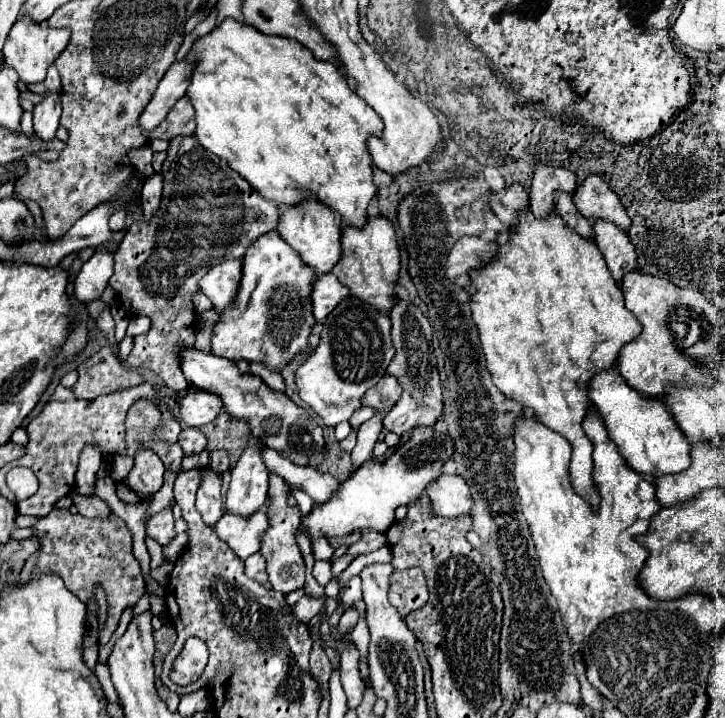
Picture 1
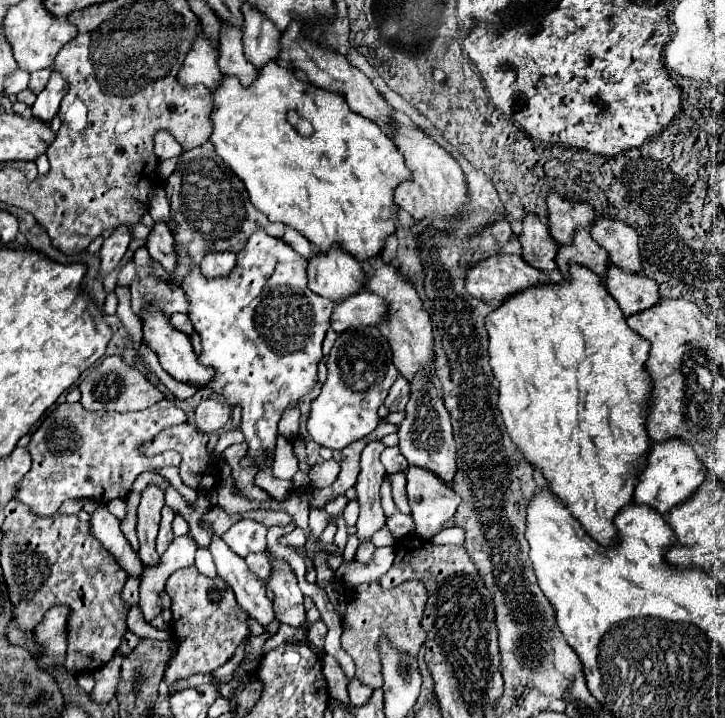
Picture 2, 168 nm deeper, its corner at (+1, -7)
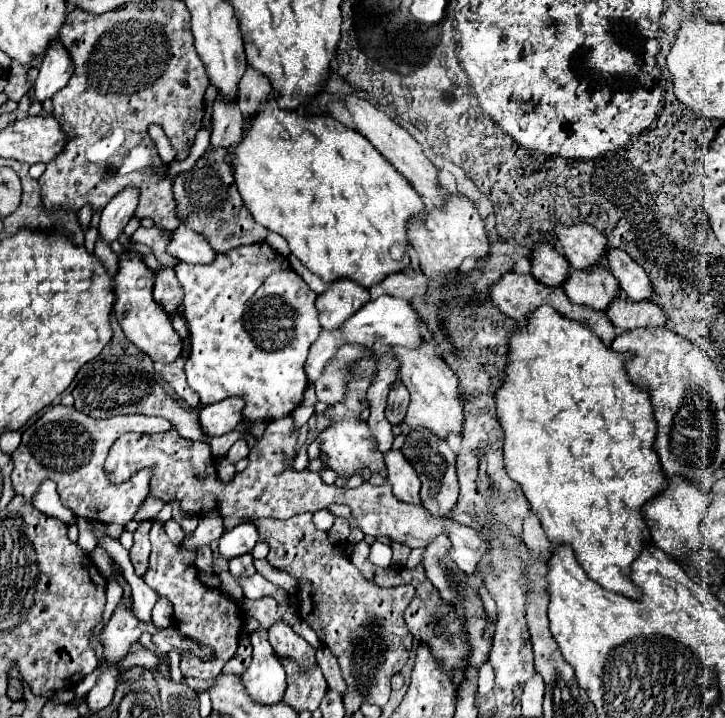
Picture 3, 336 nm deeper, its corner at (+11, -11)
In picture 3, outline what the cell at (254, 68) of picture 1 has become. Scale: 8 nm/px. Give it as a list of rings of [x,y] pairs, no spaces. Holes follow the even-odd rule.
[[[270,97],[260,103],[256,115],[246,119],[242,139],[236,143],[236,147],[232,145],[226,151],[236,177],[236,187],[242,195],[244,207],[252,213],[252,217],[266,229],[282,235],[288,241],[290,251],[312,273],[320,275],[324,283],[332,283],[316,299],[316,309],[324,329],[340,327],[348,315],[370,301],[370,293],[364,287],[372,287],[388,273],[408,267],[410,257],[406,253],[406,223],[410,217],[424,215],[424,203],[408,179],[404,179],[404,175],[396,171],[396,167],[382,157],[382,153],[358,131],[342,125],[330,115],[300,115],[298,111],[280,109],[278,101]]]

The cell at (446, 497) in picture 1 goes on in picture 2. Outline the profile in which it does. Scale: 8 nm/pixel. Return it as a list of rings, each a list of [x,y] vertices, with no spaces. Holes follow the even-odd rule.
[[[412,465],[406,471],[406,495],[416,523],[416,537],[422,541],[434,537],[460,505],[460,497],[450,485],[438,481],[428,469]]]

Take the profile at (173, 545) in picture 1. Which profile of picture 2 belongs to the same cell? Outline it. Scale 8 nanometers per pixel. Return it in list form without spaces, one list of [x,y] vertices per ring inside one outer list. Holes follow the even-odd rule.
[[[197,545],[194,565],[197,567],[199,573],[209,578],[214,579],[217,576],[216,566],[208,548],[204,549]]]

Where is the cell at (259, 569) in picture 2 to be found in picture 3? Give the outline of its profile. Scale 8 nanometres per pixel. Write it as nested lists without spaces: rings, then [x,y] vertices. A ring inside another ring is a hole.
[[[240,555],[236,559],[230,559],[230,573],[234,575],[234,579],[242,579],[242,577],[252,577],[256,573],[256,567],[252,563],[252,555]]]

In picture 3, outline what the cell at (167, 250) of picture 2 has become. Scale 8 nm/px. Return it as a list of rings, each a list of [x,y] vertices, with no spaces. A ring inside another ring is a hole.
[[[160,265],[158,271],[154,271],[154,299],[164,307],[166,313],[174,313],[180,307],[180,299],[184,293],[180,291],[180,283],[176,283],[176,273]]]

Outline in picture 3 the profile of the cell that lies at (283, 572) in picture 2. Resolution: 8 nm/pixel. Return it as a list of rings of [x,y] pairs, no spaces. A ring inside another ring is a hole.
[[[280,619],[268,629],[268,641],[274,647],[276,655],[296,659],[304,667],[316,665],[316,657],[314,657],[316,651],[314,651],[314,647],[308,645],[300,635],[296,635],[294,629],[286,621]]]

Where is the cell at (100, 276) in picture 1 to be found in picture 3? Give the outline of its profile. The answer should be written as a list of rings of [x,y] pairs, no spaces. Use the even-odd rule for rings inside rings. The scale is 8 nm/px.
[[[126,189],[120,195],[116,195],[102,211],[100,229],[98,229],[100,239],[106,241],[108,245],[112,241],[118,241],[118,237],[122,235],[130,217],[134,215],[134,209],[136,209],[136,191]]]

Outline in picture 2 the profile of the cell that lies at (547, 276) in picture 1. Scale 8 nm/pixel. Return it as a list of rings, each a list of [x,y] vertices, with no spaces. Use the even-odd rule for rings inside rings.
[[[580,265],[570,267],[570,279],[562,279],[552,285],[542,285],[542,287],[532,287],[524,293],[516,293],[510,299],[506,299],[496,311],[492,311],[486,319],[486,331],[490,335],[490,367],[494,371],[494,377],[498,381],[498,409],[502,413],[506,431],[518,451],[522,451],[522,457],[532,465],[538,467],[544,479],[548,481],[548,489],[562,501],[564,507],[568,507],[570,515],[580,521],[580,525],[588,531],[588,535],[600,543],[602,547],[612,547],[618,539],[618,529],[614,527],[614,517],[632,503],[634,499],[634,487],[638,483],[640,471],[646,467],[646,457],[650,451],[650,437],[646,431],[646,415],[648,415],[648,401],[650,401],[650,391],[652,391],[652,379],[650,373],[646,371],[646,359],[650,353],[650,343],[636,335],[628,325],[626,317],[622,317],[622,311],[618,303],[612,299],[608,293],[606,285],[602,279]]]

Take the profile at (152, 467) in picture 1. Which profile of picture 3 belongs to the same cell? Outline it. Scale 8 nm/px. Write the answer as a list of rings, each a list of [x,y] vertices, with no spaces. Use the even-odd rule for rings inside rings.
[[[140,521],[138,529],[134,531],[134,545],[130,549],[130,561],[134,565],[136,575],[144,575],[148,569],[148,555],[150,555],[150,541],[148,541],[150,521]]]

